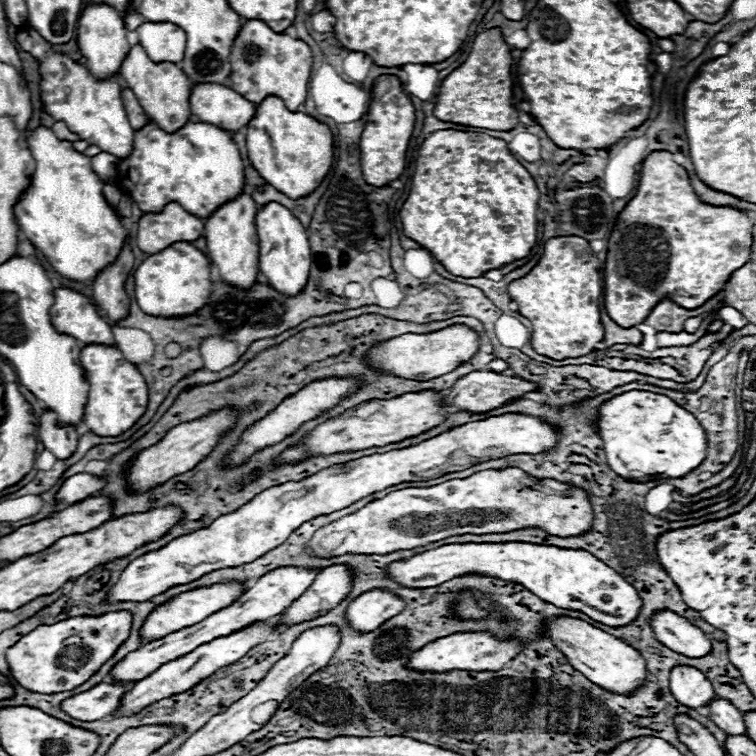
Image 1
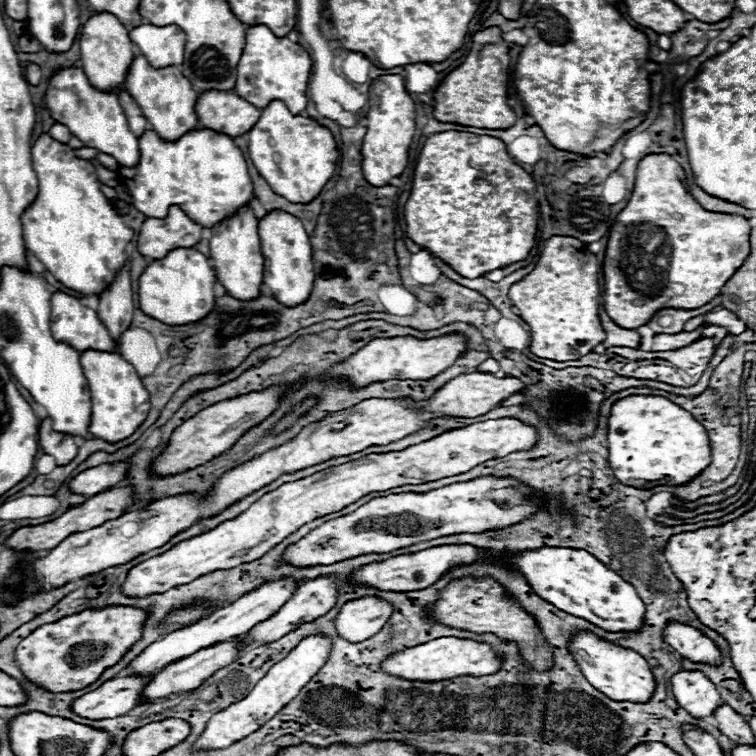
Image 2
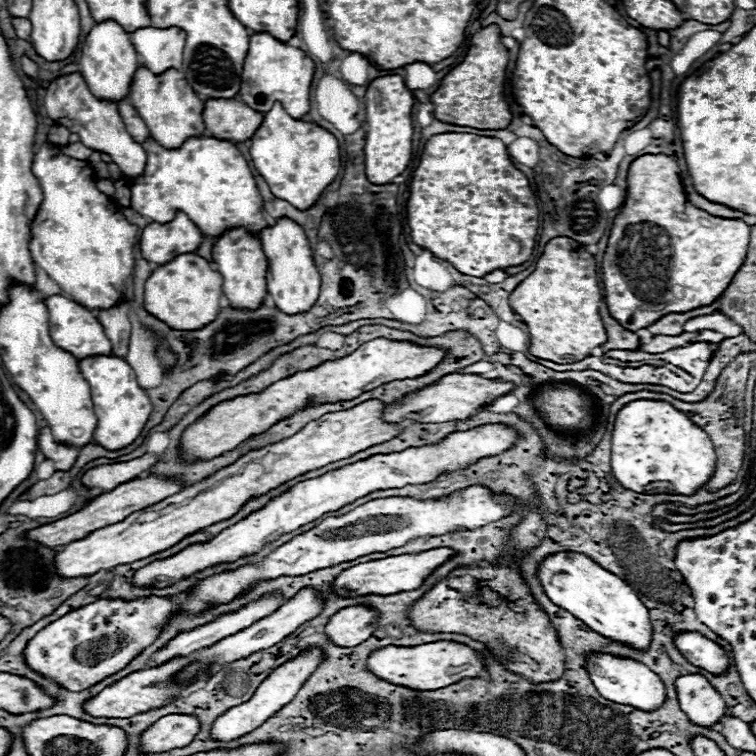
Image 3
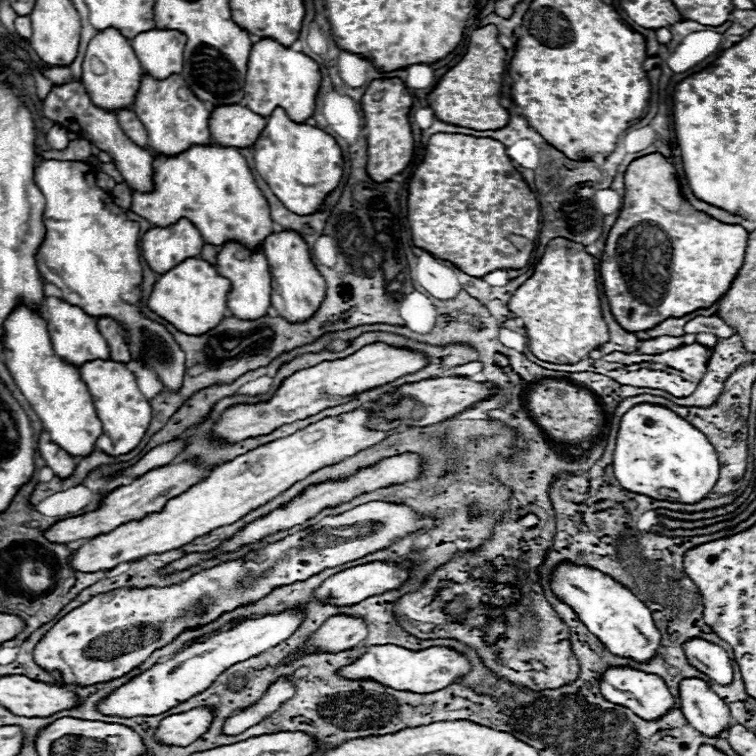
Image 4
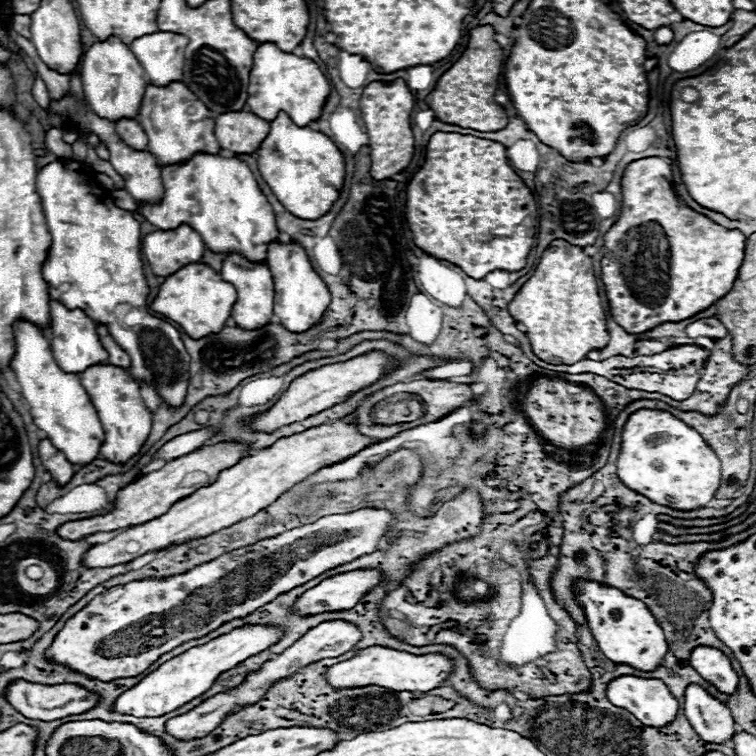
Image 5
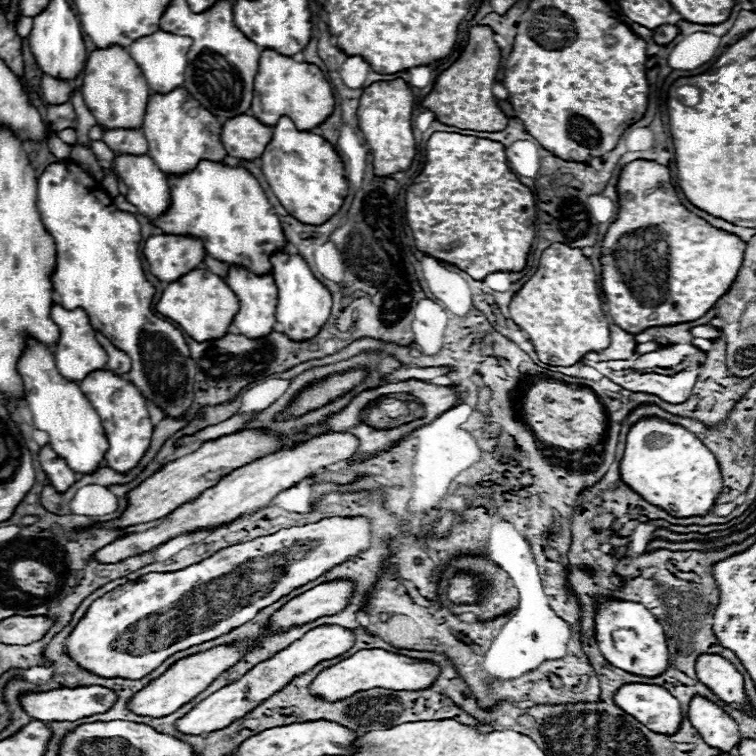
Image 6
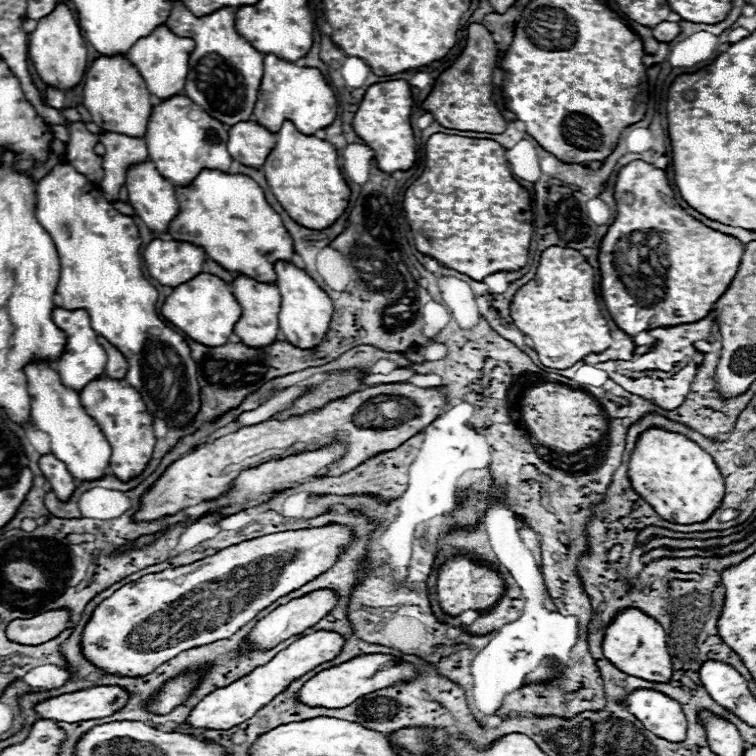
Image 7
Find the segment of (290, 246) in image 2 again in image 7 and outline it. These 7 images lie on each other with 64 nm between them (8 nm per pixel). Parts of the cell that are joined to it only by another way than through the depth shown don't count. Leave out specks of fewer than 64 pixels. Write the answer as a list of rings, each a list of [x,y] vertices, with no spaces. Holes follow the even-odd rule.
[[[276,262],[276,286],[282,296],[278,322],[284,338],[292,346],[302,350],[312,350],[318,344],[322,344],[334,312],[334,306],[328,294],[322,288],[318,288],[318,284],[306,272],[298,270],[294,264],[288,264],[288,262]]]

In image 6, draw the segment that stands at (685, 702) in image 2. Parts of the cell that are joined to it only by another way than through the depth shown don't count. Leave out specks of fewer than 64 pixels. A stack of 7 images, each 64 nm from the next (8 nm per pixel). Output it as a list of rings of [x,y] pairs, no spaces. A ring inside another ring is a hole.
[[[696,696],[692,700],[688,718],[700,736],[704,736],[704,742],[720,752],[732,752],[732,748],[742,740],[736,722],[724,710],[704,698]]]

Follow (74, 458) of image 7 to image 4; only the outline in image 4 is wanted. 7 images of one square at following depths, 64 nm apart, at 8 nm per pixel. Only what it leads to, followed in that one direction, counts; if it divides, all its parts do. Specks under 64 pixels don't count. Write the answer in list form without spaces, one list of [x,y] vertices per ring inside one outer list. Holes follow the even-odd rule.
[[[16,308],[16,312],[12,312],[12,316],[4,322],[6,340],[2,352],[6,366],[16,386],[40,418],[44,430],[50,434],[50,440],[74,458],[90,456],[102,434],[100,418],[96,416],[90,392],[80,378],[80,370],[64,364],[54,354],[46,320],[38,316],[40,314],[28,312],[28,308]]]

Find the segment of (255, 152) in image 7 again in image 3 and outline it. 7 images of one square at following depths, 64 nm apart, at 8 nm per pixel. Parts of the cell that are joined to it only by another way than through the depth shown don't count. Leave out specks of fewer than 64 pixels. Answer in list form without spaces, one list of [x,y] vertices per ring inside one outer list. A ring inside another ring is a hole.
[[[206,100],[206,132],[218,140],[246,142],[264,122],[264,114],[248,108],[240,100]]]

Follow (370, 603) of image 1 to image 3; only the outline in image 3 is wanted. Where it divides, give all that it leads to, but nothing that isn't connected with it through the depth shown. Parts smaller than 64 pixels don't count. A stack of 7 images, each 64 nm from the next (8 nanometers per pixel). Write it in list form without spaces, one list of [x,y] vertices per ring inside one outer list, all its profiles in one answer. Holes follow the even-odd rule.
[[[352,606],[336,612],[324,626],[324,634],[336,646],[350,648],[368,640],[374,628],[376,628],[376,614],[370,608]]]

